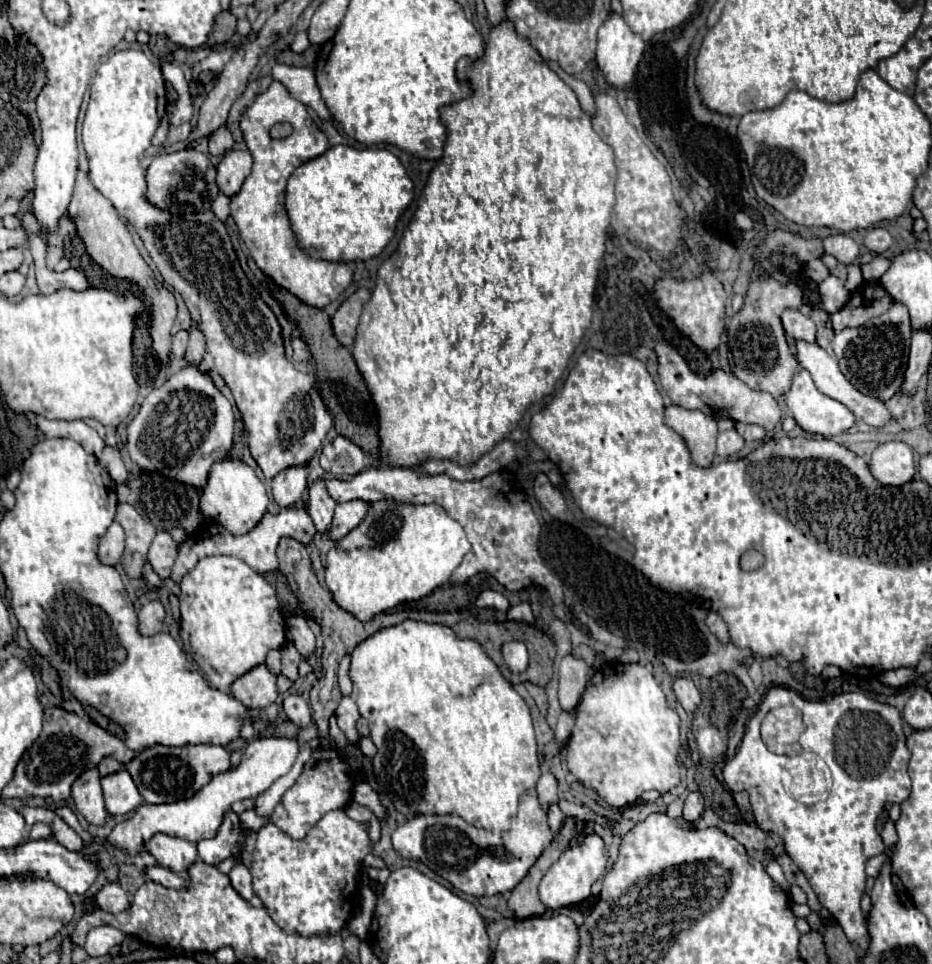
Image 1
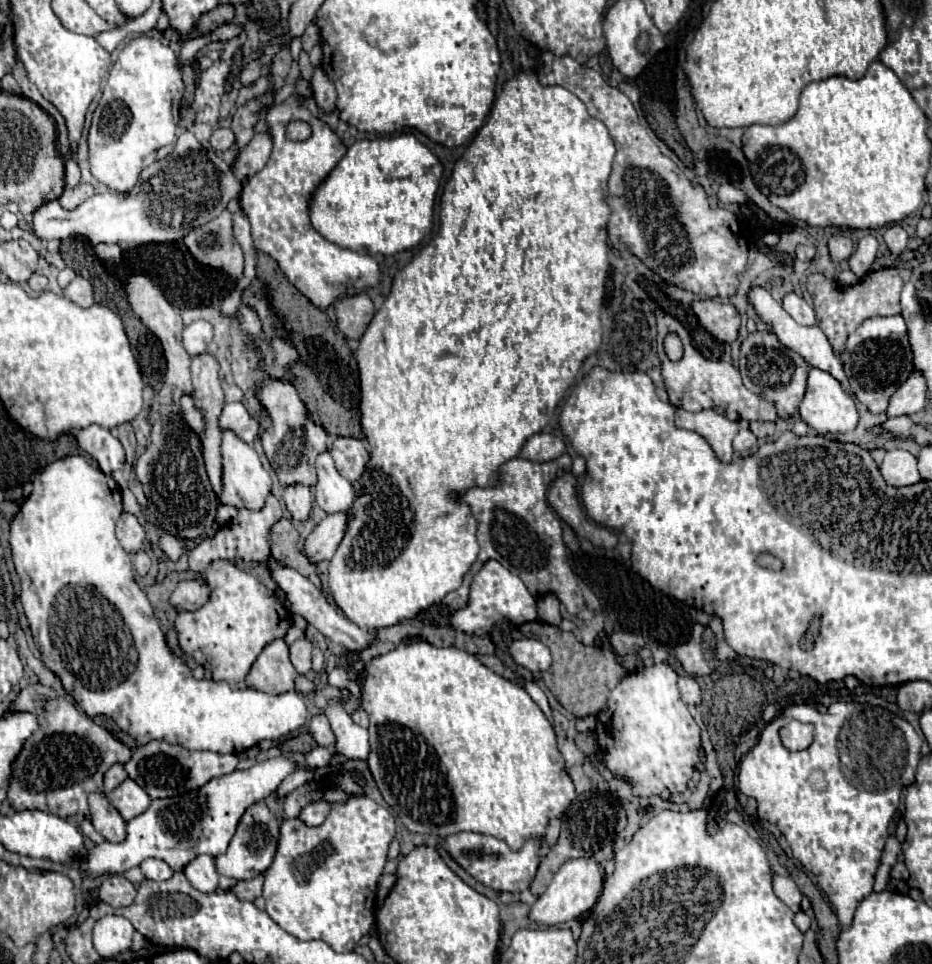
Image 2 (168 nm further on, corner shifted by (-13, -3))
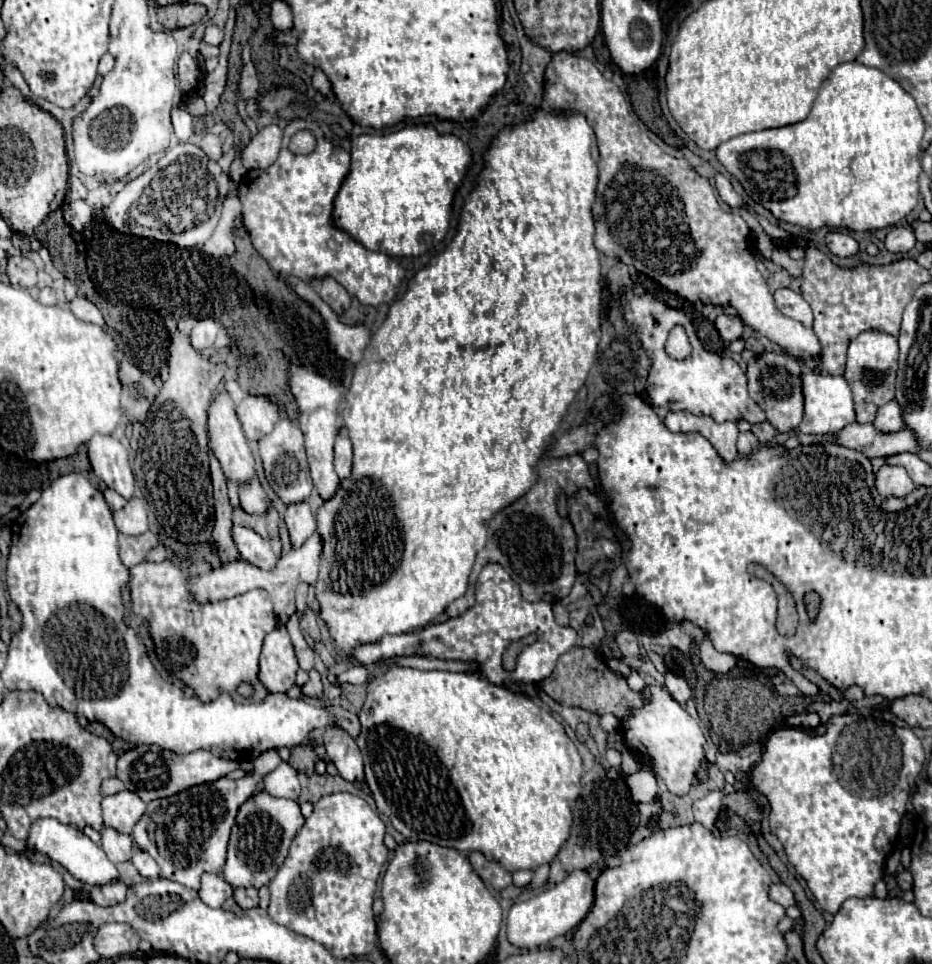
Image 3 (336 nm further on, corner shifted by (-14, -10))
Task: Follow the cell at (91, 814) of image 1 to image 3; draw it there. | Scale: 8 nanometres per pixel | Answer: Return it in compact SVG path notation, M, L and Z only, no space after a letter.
M103 829L101 831L101 847L107 853L107 857L113 863L125 863L131 861L133 855L133 839L131 835L119 833L115 829Z

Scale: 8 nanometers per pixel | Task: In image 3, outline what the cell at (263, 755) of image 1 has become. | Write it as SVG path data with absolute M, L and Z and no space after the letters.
M221 777L211 783L195 785L177 795L155 799L147 805L147 811L133 829L135 845L153 855L161 867L161 877L177 881L189 889L199 889L203 873L221 873L227 855L229 831L235 823L237 809L253 793L253 777L243 777L237 781Z

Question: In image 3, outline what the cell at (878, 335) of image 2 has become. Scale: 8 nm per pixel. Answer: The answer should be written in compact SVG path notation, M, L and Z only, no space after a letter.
M865 331L851 341L849 351L847 351L847 369L843 377L847 379L853 391L857 423L871 423L875 419L875 411L881 405L893 401L897 357L899 357L899 347L893 335L879 333L879 331Z

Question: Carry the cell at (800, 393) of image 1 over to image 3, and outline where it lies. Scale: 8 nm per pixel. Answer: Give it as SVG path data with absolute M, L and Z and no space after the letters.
M805 369L801 373L803 381L803 397L805 397L805 415L799 425L801 433L811 433L811 435L831 435L845 427L847 423L855 423L855 409L853 409L853 397L847 381L843 377L833 377L833 375L821 375L817 371Z

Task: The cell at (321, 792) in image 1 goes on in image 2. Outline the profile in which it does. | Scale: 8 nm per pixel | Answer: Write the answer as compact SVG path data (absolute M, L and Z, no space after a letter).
M314 800L314 802L310 802L310 804L306 804L302 810L300 810L300 820L306 824L306 826L310 826L310 828L316 828L316 826L320 826L324 820L326 820L326 816L330 814L330 802L328 800Z

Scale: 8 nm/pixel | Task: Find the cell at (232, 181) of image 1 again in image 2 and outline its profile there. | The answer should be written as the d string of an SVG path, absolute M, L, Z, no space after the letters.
M264 132L264 134L256 134L252 138L252 142L236 156L234 160L234 176L238 182L244 182L248 180L250 176L254 176L256 172L260 172L268 158L270 158L270 152L272 152L272 140L270 136Z

